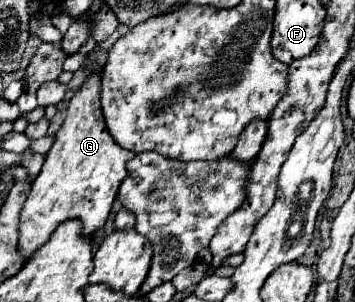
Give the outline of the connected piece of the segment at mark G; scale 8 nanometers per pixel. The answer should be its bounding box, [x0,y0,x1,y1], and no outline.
[19,72,135,262]

